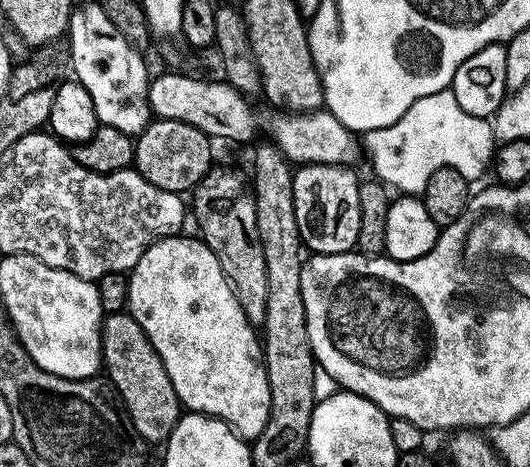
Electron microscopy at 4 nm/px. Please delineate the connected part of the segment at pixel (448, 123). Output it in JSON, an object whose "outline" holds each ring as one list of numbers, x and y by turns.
{"outline":[[450,88,417,99,397,123,374,130,374,137,375,169,380,173,376,174,392,190,399,189,395,191,403,195,422,194,429,175,441,167,461,171,466,181,475,183,486,169,488,172,497,148,492,122,485,117,469,115,469,111,461,111,461,103,457,103]]}

